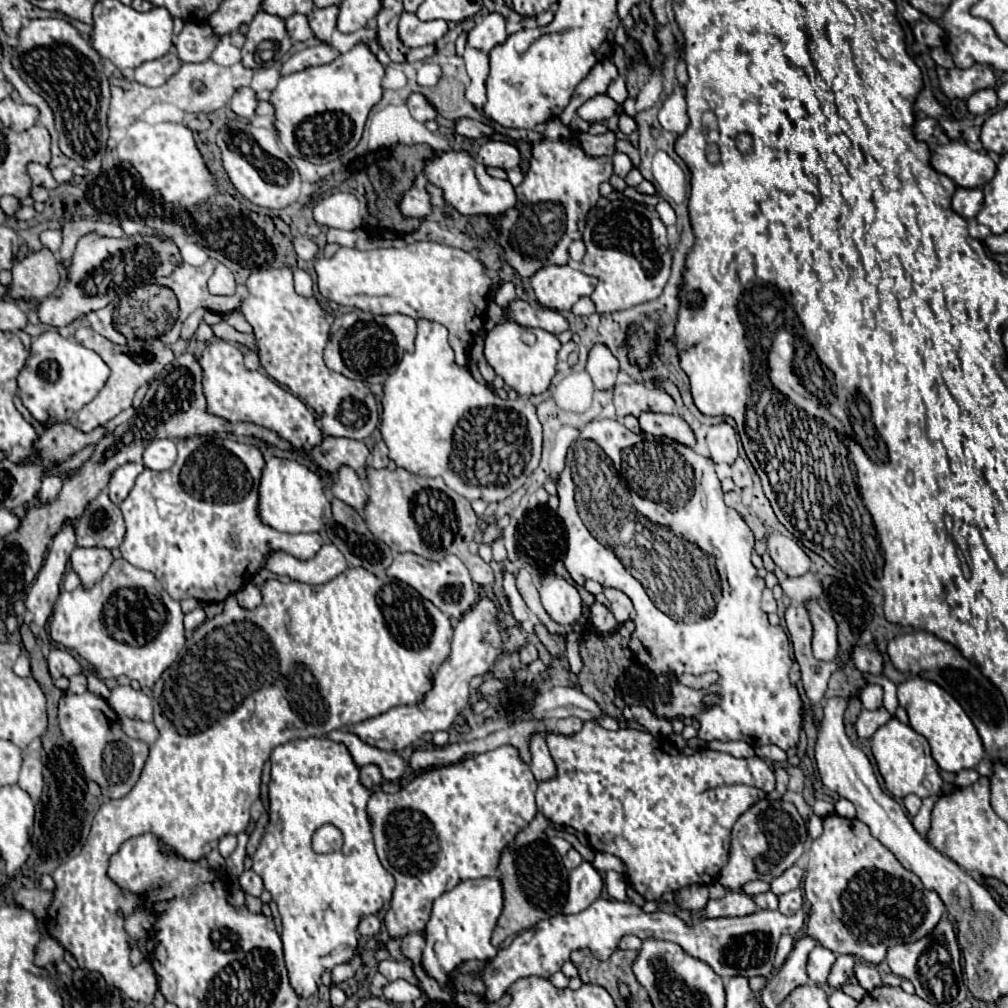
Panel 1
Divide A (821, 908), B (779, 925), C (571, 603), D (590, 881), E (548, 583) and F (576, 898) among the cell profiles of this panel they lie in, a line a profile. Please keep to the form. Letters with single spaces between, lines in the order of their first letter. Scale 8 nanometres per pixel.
A
B
C E
D F

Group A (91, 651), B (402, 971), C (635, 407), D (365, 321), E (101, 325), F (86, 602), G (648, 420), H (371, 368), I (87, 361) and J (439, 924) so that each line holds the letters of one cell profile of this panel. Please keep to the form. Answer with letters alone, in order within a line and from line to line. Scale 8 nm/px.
A F
B
C
D H
E
G
I
J

